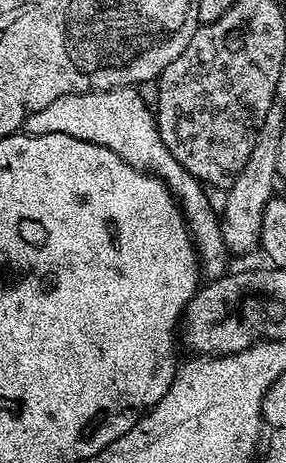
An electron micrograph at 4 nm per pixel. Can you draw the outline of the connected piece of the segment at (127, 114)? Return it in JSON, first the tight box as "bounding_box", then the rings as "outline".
{"bounding_box":[25,86,232,281],"outline":[[[137,86],[114,87],[110,91],[89,91],[56,97],[52,105],[44,105],[44,109],[26,117],[25,134],[64,133],[68,137],[95,143],[104,149],[112,149],[116,157],[120,157],[137,171],[158,176],[158,180],[170,190],[175,203],[186,218],[190,240],[194,243],[194,252],[198,254],[198,270],[201,278],[209,281],[224,277],[228,274],[229,267],[226,266],[232,262],[232,256],[224,245],[219,208],[215,200],[208,197],[203,182],[169,152],[168,146],[161,140],[158,132],[155,112],[151,106],[149,109],[138,91],[141,90]]]}

